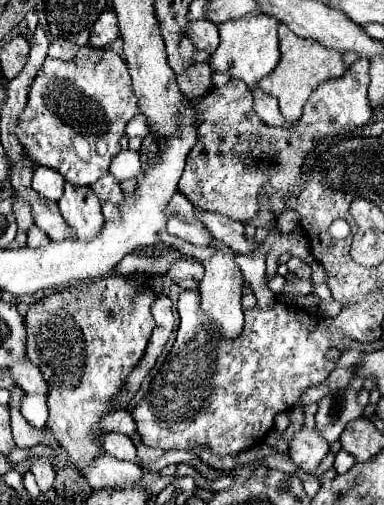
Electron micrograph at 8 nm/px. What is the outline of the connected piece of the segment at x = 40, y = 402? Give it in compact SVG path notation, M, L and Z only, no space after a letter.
M26 394L26 398L22 400L20 412L34 428L44 428L46 426L48 406L46 406L46 398L42 394Z

